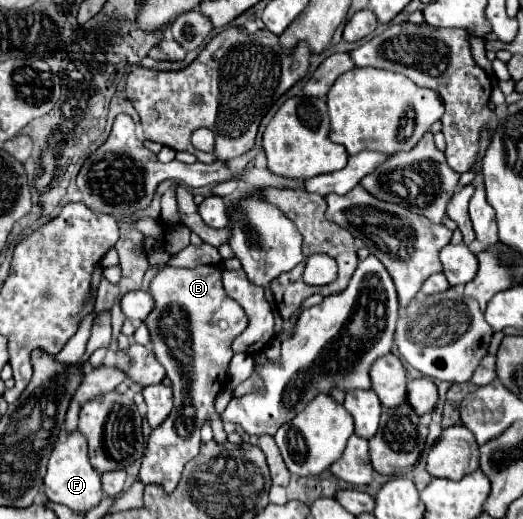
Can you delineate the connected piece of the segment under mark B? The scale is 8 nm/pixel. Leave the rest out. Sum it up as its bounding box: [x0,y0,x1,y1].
[139,266,247,492]

